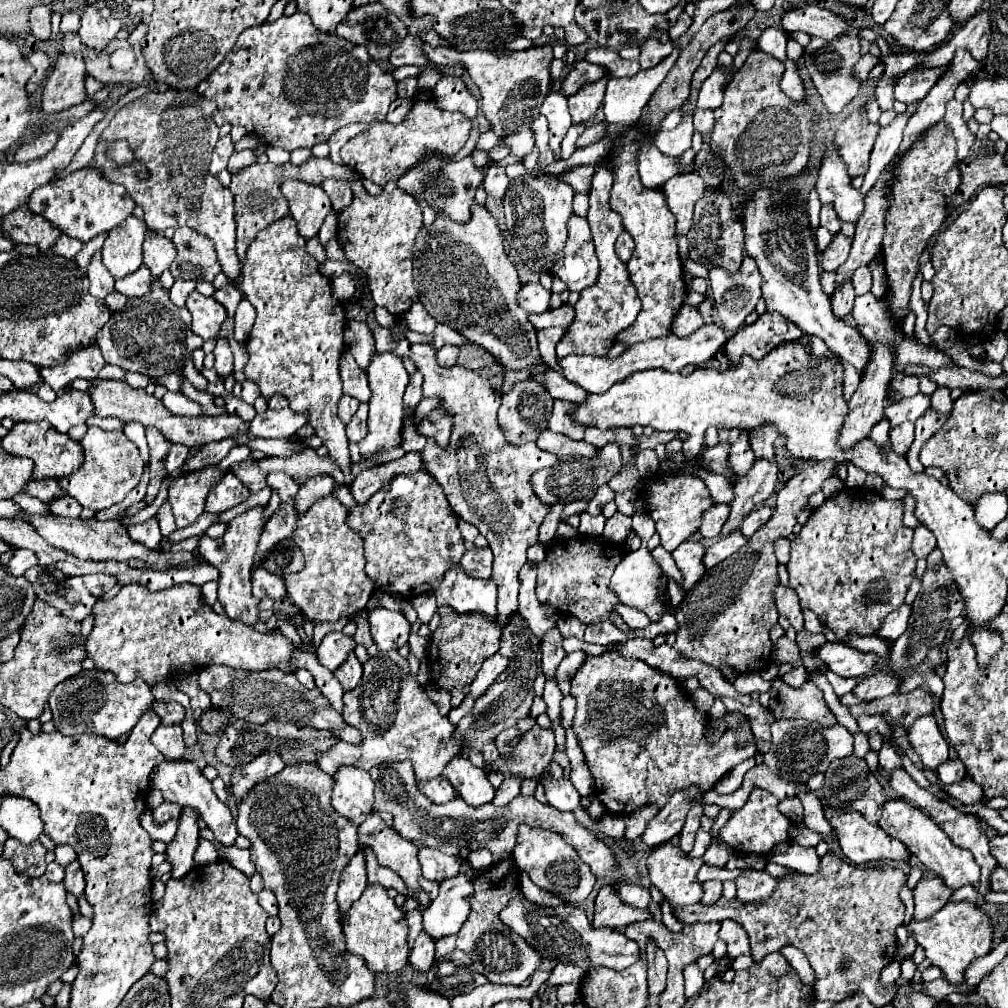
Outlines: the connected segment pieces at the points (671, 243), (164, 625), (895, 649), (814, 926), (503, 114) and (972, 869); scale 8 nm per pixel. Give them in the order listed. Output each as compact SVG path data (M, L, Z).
M631 123L625 133L619 139L619 145L615 145L609 151L609 167L613 171L613 189L609 205L613 211L617 211L623 217L625 231L629 231L635 239L635 251L627 263L631 281L637 287L639 299L643 303L643 309L635 323L619 333L617 343L625 343L627 347L645 341L651 337L663 337L671 329L673 317L677 309L683 303L685 297L685 281L683 281L683 267L677 255L677 241L675 241L675 217L667 209L667 201L661 189L651 189L641 185L637 161L639 161L639 149L641 143L651 137L649 129L641 127L639 123Z
M125 585L111 601L99 601L93 609L95 627L87 641L87 653L97 663L97 669L111 671L119 683L131 683L141 677L147 685L161 681L179 679L205 665L227 665L233 669L267 669L269 665L279 667L285 673L293 673L289 667L289 655L295 649L293 643L281 633L259 633L241 621L231 621L227 615L217 615L201 599L201 589L195 585L181 585L175 589L165 589L159 593L147 593L141 585Z
M939 549L931 551L931 555L927 557L927 571L921 577L921 583L923 583L923 587L921 587L921 591L913 603L909 627L891 645L891 665L889 667L893 667L897 673L903 673L911 667L917 667L925 659L925 655L931 647L943 645L951 619L957 615L963 615L963 611L965 611L963 595L959 593L959 587L955 585L949 569L945 567L945 561L943 561L943 555Z
M825 853L819 863L819 871L815 875L803 875L803 873L787 873L777 877L777 889L775 893L761 903L741 903L739 899L727 901L721 897L717 903L705 907L701 903L685 905L673 911L675 919L679 919L683 925L691 923L709 923L709 921L723 921L733 919L737 921L749 935L751 941L751 957L753 961L761 961L765 955L779 951L785 943L795 945L801 949L813 971L815 971L815 991L819 1001L843 1001L843 997L849 997L851 993L865 993L875 1001L875 1005L887 1005L897 997L897 983L883 985L881 969L887 967L897 953L897 937L895 929L903 923L905 917L905 905L899 899L899 891L905 885L907 875L901 867L879 867L879 869L863 869L855 867L841 857L833 853Z
M551 43L547 45L537 45L525 51L509 51L501 57L493 55L491 51L457 51L447 45L423 45L423 53L431 63L437 65L463 65L471 79L477 83L481 89L481 107L485 117L491 123L491 129L499 135L509 135L505 143L511 147L511 155L515 157L525 157L533 145L535 139L529 131L531 121L539 115L541 103L547 97L551 89L551 73L549 65L553 61L553 47Z
M887 797L879 825L891 837L905 843L909 853L915 855L929 871L933 871L937 877L943 877L943 881L949 889L959 889L963 885L975 885L975 881L979 881L981 869L975 863L973 853L953 845L951 839L943 833L943 829L939 829L939 825L931 817L927 817L919 807L905 803L903 799L897 799L897 797Z

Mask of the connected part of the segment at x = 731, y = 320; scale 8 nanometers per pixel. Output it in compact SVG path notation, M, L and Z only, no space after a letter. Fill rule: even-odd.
M743 257L743 263L735 273L729 273L723 267L713 267L711 289L723 327L727 331L737 331L761 299L759 269L755 261L751 261L751 257Z

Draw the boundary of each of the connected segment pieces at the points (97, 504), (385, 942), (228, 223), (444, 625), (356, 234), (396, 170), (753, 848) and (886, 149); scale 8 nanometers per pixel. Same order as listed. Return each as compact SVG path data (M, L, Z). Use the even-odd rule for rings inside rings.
M89 427L87 433L79 439L79 445L83 449L83 465L77 473L61 477L59 485L67 491L67 495L75 497L83 507L89 507L93 511L107 509L117 503L121 503L127 493L137 487L141 479L145 461L137 449L135 443L131 443L121 431L103 431L99 427ZM119 453L121 453L121 465L119 465ZM117 455L117 461L115 461ZM139 475L139 477L137 477Z
M369 885L363 895L349 907L349 911L339 913L339 923L343 927L347 951L361 955L371 971L395 973L401 971L409 959L407 945L407 921L405 913L395 905L387 895L387 889L381 885Z
M149 91L143 97L121 107L105 131L97 139L95 169L111 183L121 183L131 199L143 207L149 231L163 231L167 227L189 227L203 233L215 243L219 263L229 283L241 275L241 263L235 253L235 219L233 199L229 189L221 187L217 177L207 173L207 161L219 139L219 127L213 121L215 101L207 101L197 91ZM123 139L129 143L135 159L145 167L149 177L139 181L135 169L117 165L107 157L107 143Z
M439 607L441 623L437 631L431 637L429 645L429 667L433 673L433 683L437 687L443 687L451 693L453 707L461 705L461 701L469 693L469 685L475 679L477 671L481 669L483 661L499 651L499 639L501 629L499 623L491 617L485 617L483 613L455 613L453 609Z
M359 181L351 183L351 187L355 199L339 213L339 243L345 255L367 275L375 305L385 307L391 315L405 313L417 301L411 277L411 249L415 245L415 235L423 225L421 209L405 189L373 197Z
M421 91L403 123L371 123L371 129L367 133L361 133L347 141L347 145L341 149L341 159L347 167L383 187L387 181L395 181L405 175L429 155L455 155L467 143L469 131L471 121L463 113L439 109L435 105L433 93Z
M753 789L749 801L745 803L743 809L735 811L733 817L729 819L727 825L723 825L719 829L719 839L725 841L727 845L733 847L733 851L737 853L757 853L757 855L767 855L777 843L785 843L789 841L789 825L791 821L779 813L777 809L779 801L763 791L763 789Z
M909 103L905 113L897 113L895 119L883 127L877 135L877 141L873 145L873 151L871 151L871 161L869 161L869 171L865 175L865 181L863 181L863 187L861 187L861 193L865 195L873 185L875 181L879 179L881 171L883 171L883 165L887 165L887 161L891 161L893 153L897 153L899 145L901 145L901 139L903 139L903 129L909 121L909 117L917 111L917 105L919 103Z

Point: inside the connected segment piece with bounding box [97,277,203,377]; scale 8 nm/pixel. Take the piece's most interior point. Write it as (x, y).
(151, 335)

